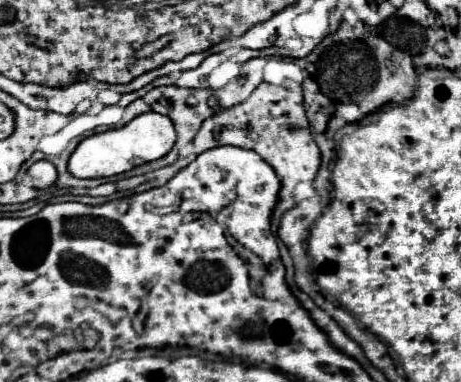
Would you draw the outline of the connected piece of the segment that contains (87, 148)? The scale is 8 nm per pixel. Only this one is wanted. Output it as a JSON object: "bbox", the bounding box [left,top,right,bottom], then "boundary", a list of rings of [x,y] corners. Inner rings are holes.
{"bbox":[68,112,176,178],"boundary":[[[146,112],[136,116],[122,128],[112,128],[84,138],[68,160],[68,172],[76,178],[104,178],[122,174],[132,170],[134,166],[166,156],[172,150],[174,142],[176,142],[176,130],[172,120],[156,112]]]}

